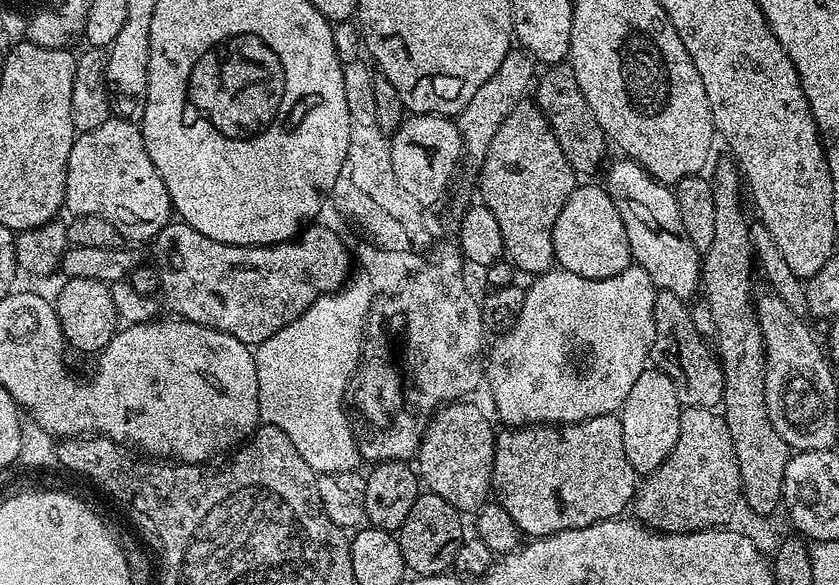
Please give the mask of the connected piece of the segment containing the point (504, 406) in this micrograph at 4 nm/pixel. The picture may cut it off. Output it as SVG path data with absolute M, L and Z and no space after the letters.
M629 263L626 270L614 274L610 278L582 278L582 274L570 274L570 270L559 266L553 267L550 272L539 273L536 280L524 292L524 301L520 307L518 318L512 323L512 327L499 337L500 340L492 348L488 356L488 392L492 395L492 404L496 407L495 415L505 421L508 426L531 426L533 424L547 424L559 426L562 424L577 424L590 418L599 416L611 416L619 413L620 407L626 402L626 394L634 387L638 374L649 367L654 342L654 298L658 289L646 274L644 268L639 268L636 263Z

